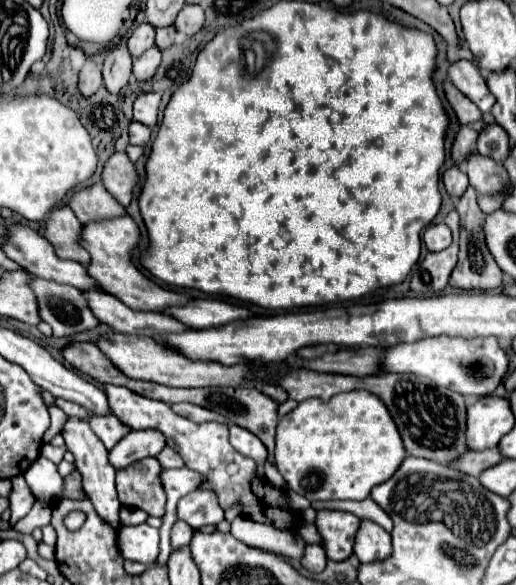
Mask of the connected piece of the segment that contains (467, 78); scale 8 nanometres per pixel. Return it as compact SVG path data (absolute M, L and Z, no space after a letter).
M458 61L448 69L450 81L468 97L472 103L480 107L482 113L490 113L496 99L490 95L490 89L486 87L486 79L482 77L480 69L470 61Z

